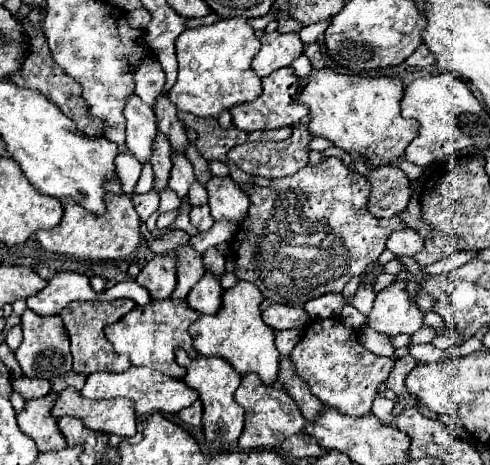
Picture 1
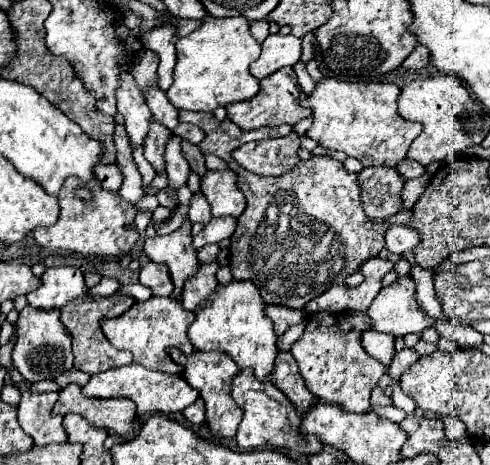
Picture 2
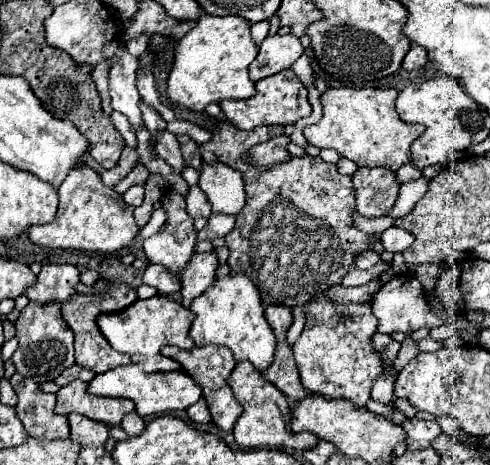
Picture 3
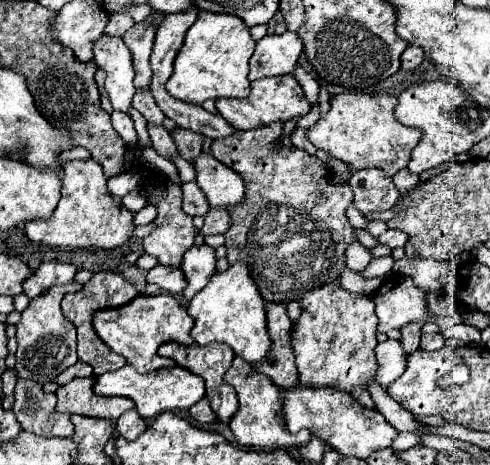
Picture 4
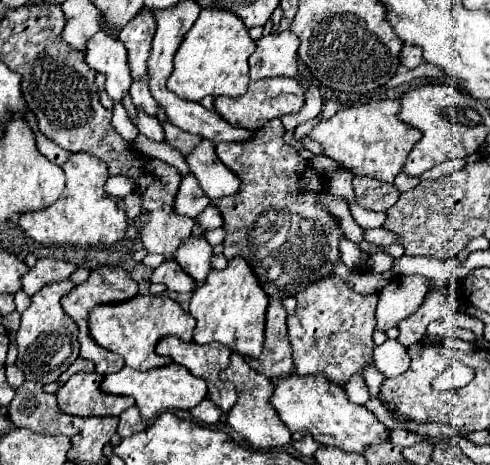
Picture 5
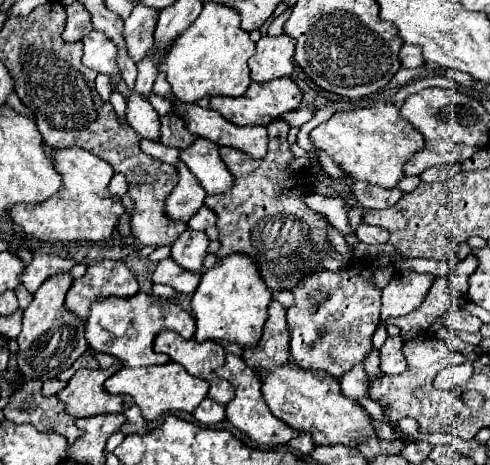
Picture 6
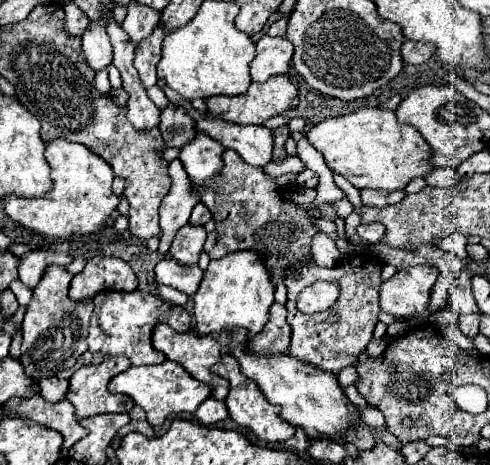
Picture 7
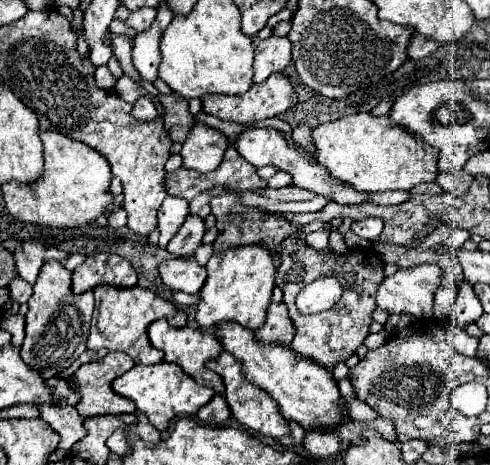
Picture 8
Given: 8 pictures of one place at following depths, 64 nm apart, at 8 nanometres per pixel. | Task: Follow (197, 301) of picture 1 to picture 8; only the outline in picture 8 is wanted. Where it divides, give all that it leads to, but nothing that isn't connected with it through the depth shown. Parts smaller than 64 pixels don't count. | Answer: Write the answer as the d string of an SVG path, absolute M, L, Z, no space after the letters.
M188 214L188 220L184 220L184 224L176 232L176 236L166 246L166 250L180 256L180 258L192 258L194 250L202 244L204 230L206 230L204 220L200 220L198 216Z

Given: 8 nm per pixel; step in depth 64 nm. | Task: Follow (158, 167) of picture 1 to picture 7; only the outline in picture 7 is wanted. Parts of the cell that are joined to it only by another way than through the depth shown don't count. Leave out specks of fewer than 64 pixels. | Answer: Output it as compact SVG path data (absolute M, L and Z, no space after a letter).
M162 24L156 26L156 30L152 32L152 36L148 36L148 40L144 40L144 44L140 44L140 48L136 48L136 70L140 74L140 80L144 84L144 88L150 88L158 82L156 76L156 66L160 62L160 52L162 52L162 40L164 40L164 28Z

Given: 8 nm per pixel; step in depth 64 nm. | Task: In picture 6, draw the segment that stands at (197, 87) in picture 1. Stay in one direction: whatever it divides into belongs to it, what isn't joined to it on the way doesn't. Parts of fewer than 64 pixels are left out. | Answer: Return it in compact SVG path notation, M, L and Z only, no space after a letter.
M204 4L200 16L184 30L168 48L168 56L160 62L172 92L182 102L196 102L204 96L240 96L252 84L248 58L254 54L254 42L240 28L240 14L222 4Z

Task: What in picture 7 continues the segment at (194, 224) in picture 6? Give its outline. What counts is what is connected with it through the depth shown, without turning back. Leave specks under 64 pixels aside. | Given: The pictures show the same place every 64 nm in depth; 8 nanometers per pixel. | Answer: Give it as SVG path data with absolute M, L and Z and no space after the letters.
M199 201L194 207L194 210L192 210L190 224L206 224L210 218L212 218L210 210L208 210L208 208L206 208L206 206L201 201Z

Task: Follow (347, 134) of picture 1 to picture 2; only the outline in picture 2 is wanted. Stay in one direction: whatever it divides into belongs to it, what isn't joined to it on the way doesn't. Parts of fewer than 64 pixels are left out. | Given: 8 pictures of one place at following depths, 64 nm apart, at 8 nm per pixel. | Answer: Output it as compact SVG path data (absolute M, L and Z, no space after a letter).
M324 76L318 84L312 96L308 96L304 100L304 104L308 108L312 108L312 126L308 128L306 136L316 140L320 146L328 148L328 150L340 150L356 160L362 162L362 166L392 166L396 168L408 152L408 146L412 144L412 140L422 132L422 126L418 122L410 122L398 116L396 110L396 100L398 100L400 88L394 84L376 84L376 82L368 82L368 84L360 84L360 82L340 82L336 78Z

